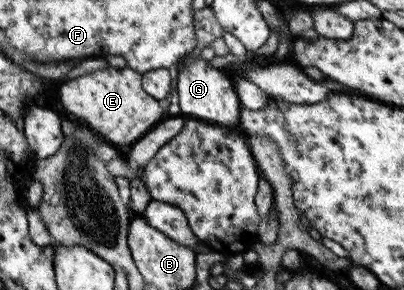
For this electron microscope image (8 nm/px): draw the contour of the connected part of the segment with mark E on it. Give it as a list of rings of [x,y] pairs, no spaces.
[[[128,66],[124,68],[109,67],[94,70],[94,72],[63,82],[56,96],[62,100],[62,104],[64,104],[64,108],[68,112],[72,112],[74,116],[82,118],[94,132],[102,136],[104,141],[116,147],[122,144],[131,146],[138,139],[146,136],[148,132],[152,131],[157,124],[160,124],[166,118],[163,109],[160,108],[159,102],[142,89],[141,76],[142,73],[132,70]]]

